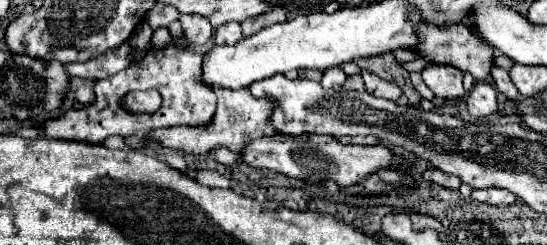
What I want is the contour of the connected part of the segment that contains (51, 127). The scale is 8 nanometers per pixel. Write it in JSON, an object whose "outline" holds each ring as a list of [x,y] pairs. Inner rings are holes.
{"outline":[[[170,44],[162,50],[150,48],[140,62],[130,64],[128,68],[124,68],[124,72],[118,72],[116,76],[110,76],[108,80],[98,80],[96,82],[96,102],[94,104],[90,104],[88,108],[82,108],[82,110],[70,110],[70,112],[62,114],[60,118],[46,120],[42,124],[42,128],[44,128],[48,138],[80,140],[80,142],[100,144],[104,138],[114,136],[114,134],[134,136],[134,134],[148,134],[150,130],[168,128],[168,126],[204,126],[204,124],[210,124],[212,116],[214,116],[214,92],[210,88],[200,88],[200,86],[204,86],[200,82],[200,76],[202,76],[200,74],[200,60],[202,60],[202,54],[194,54],[188,48],[182,48],[182,46],[176,46],[176,44]],[[132,90],[158,90],[160,96],[162,96],[162,106],[158,108],[158,112],[154,112],[154,114],[138,114],[138,112],[132,114],[132,112],[124,110],[120,100],[122,100],[122,96],[126,96]]]}

